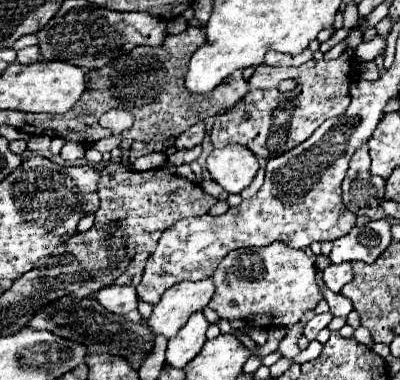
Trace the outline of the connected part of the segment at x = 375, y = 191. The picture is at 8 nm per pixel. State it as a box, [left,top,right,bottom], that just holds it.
[342,144,384,216]

